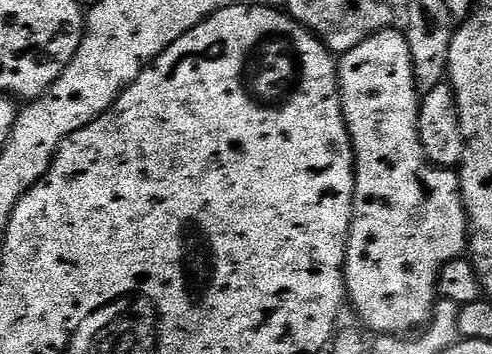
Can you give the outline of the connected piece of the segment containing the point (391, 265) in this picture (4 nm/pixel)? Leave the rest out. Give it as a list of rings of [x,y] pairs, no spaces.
[[[395,29],[379,30],[357,44],[357,48],[338,59],[337,69],[343,119],[351,137],[351,151],[355,154],[355,208],[347,237],[347,259],[343,265],[345,294],[349,306],[360,318],[358,321],[368,331],[375,330],[376,335],[403,336],[430,323],[441,268],[449,264],[449,260],[464,257],[469,235],[458,173],[451,168],[430,165],[425,148],[421,148],[421,95],[415,89],[413,60],[409,56],[406,33]]]

